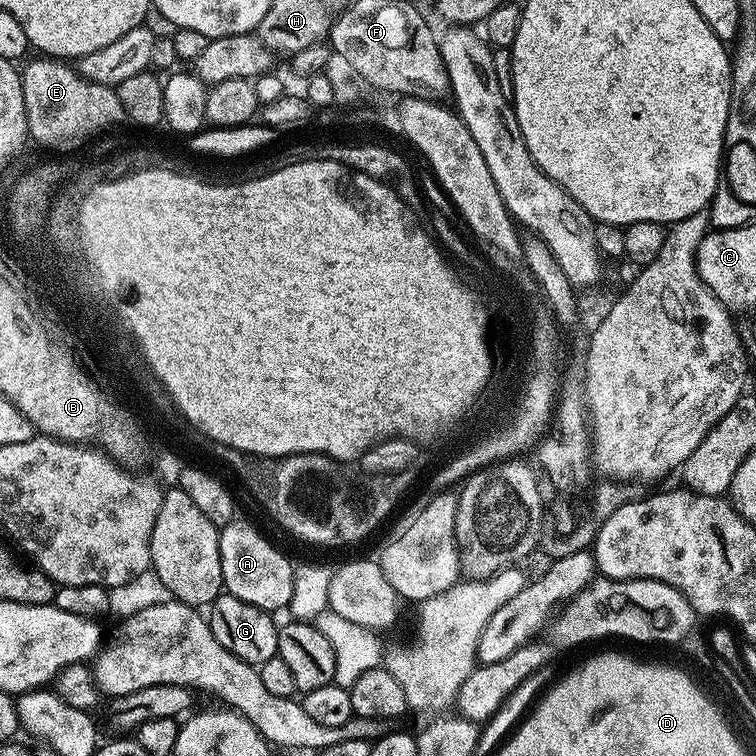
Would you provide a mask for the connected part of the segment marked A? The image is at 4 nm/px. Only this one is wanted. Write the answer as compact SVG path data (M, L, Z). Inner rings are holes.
M237 518L220 529L219 553L222 555L224 589L244 602L267 612L289 607L293 594L295 565L248 522Z

